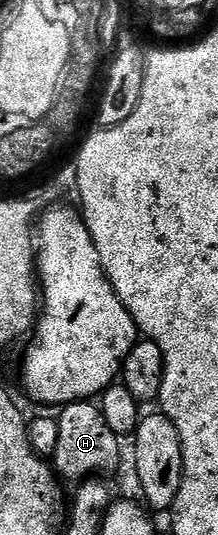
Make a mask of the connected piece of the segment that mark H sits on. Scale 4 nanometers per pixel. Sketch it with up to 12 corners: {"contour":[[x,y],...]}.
{"contour":[[65,404],[52,466],[81,481],[117,469],[101,406]]}

